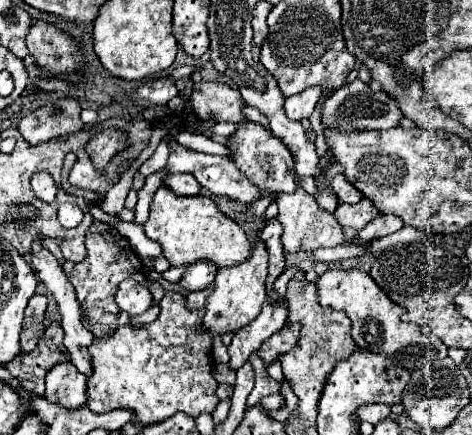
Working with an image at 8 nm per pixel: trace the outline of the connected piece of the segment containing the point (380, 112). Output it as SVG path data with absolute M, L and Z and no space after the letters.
M354 80L346 86L342 86L340 90L336 90L334 94L330 94L322 108L320 108L322 116L322 126L330 128L330 130L338 130L338 132L352 132L352 130L388 130L398 126L398 120L402 118L400 108L396 108L396 102L384 94L384 92L372 92L368 84L364 84L362 80Z

